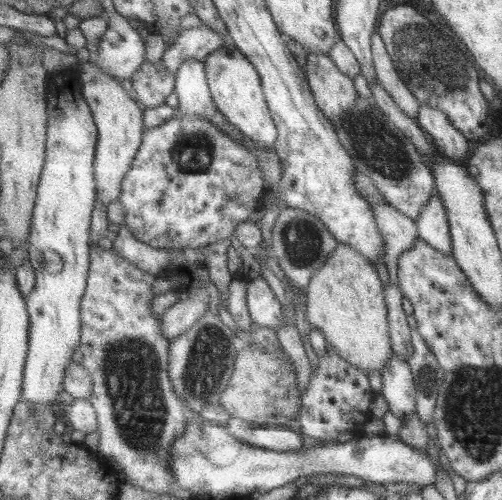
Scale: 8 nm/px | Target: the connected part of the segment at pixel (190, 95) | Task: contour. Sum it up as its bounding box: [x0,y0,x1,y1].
[172,58,216,121]

